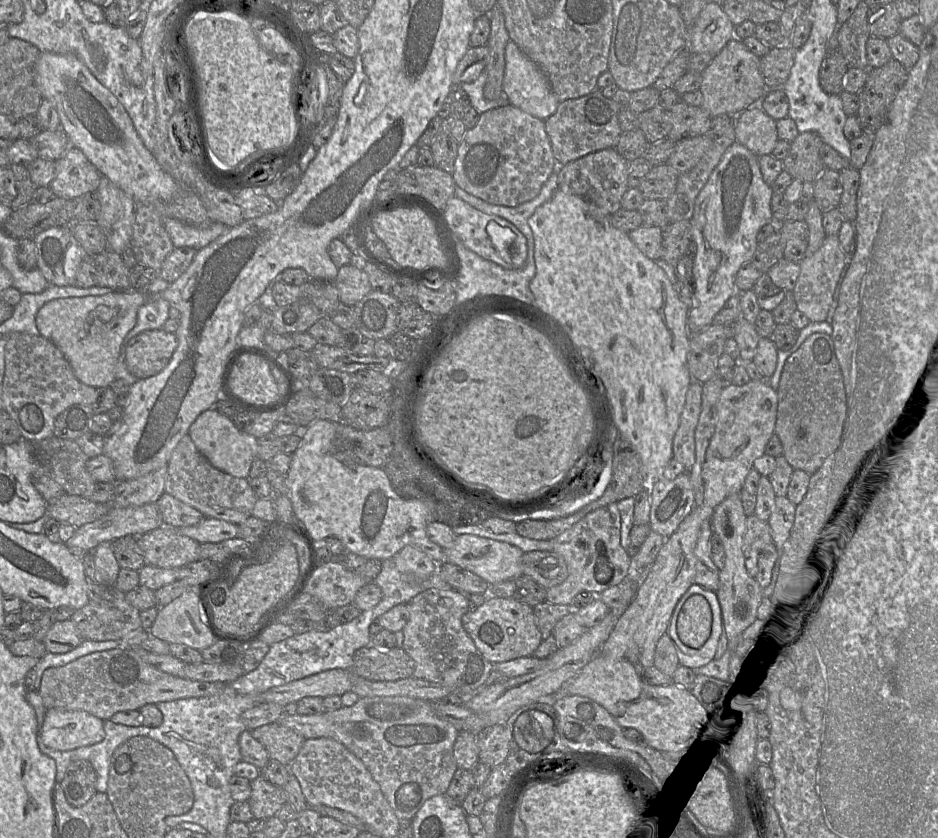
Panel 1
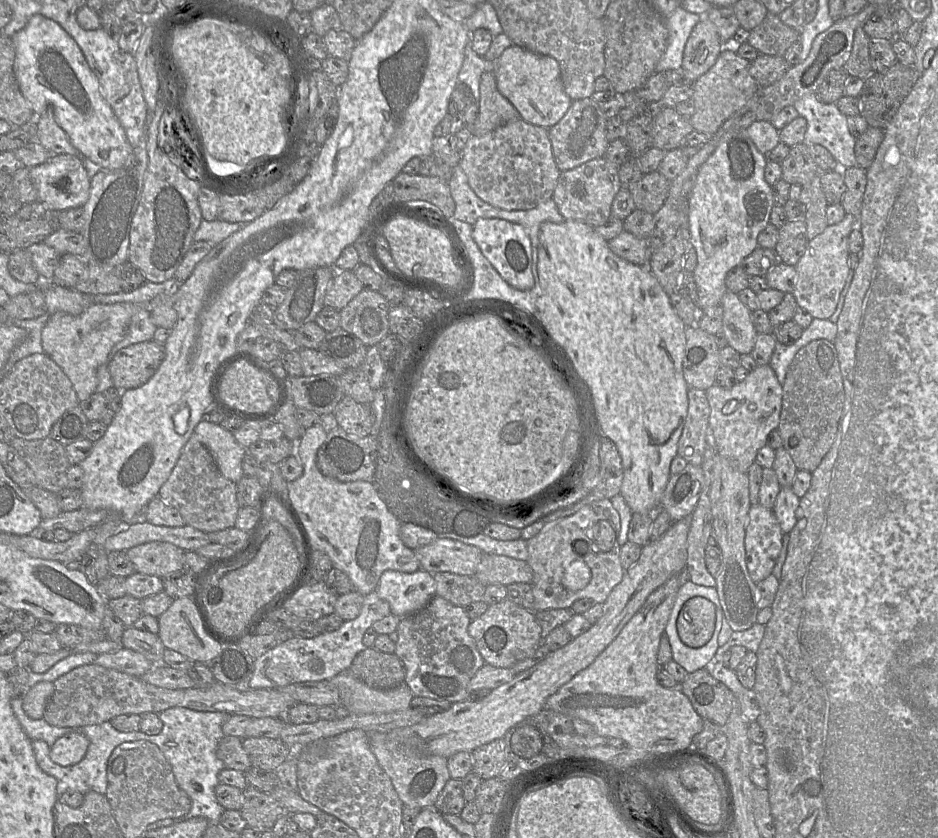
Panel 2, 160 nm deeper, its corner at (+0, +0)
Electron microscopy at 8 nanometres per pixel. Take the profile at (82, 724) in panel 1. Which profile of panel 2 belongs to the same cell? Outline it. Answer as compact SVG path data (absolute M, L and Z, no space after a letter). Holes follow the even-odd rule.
M79 731L69 732L59 737L50 747L51 760L60 766L79 763L89 746L87 737Z

